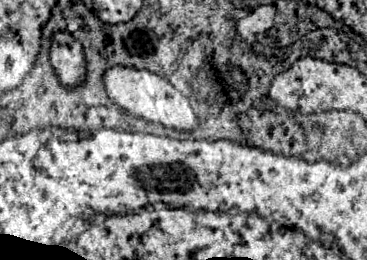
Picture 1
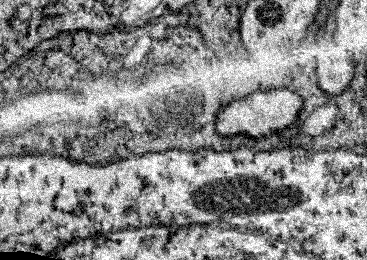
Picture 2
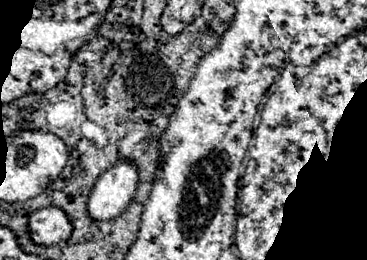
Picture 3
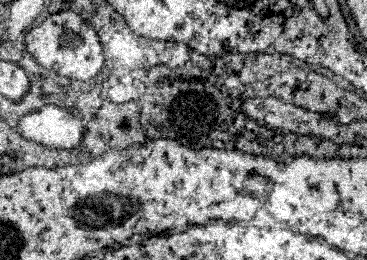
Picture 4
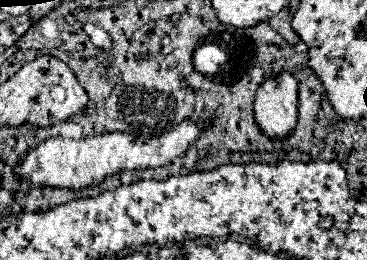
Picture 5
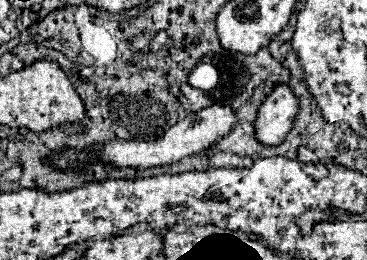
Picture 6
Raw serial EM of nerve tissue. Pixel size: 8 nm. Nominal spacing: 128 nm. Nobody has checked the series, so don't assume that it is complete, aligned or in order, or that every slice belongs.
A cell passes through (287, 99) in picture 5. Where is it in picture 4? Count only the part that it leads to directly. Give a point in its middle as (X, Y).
(7, 78)

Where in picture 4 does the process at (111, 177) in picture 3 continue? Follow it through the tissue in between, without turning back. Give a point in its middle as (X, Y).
(52, 128)

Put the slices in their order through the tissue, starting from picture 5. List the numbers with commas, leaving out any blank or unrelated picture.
5, 6, 1, 2, 3, 4

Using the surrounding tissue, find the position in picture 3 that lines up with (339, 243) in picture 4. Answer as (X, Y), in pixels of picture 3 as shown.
(336, 31)

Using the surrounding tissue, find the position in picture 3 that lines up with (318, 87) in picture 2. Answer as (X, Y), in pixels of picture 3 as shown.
(84, 211)

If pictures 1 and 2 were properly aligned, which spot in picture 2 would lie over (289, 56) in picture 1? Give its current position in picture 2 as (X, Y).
(87, 77)

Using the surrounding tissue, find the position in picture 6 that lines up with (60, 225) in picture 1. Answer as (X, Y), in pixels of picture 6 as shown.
(317, 251)

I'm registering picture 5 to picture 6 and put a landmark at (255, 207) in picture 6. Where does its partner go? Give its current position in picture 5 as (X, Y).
(250, 205)

